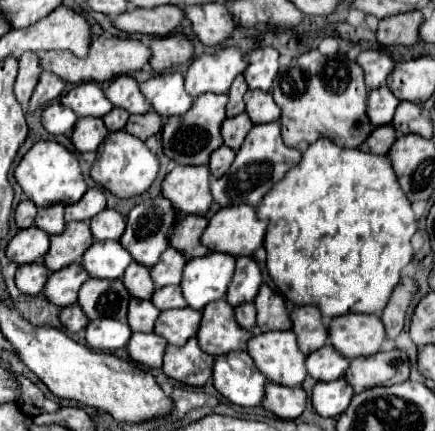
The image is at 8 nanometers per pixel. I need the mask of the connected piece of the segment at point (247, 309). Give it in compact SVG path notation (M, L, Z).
M241 304L235 308L235 316L237 316L237 324L241 324L241 328L253 328L255 326L255 306L253 304Z

